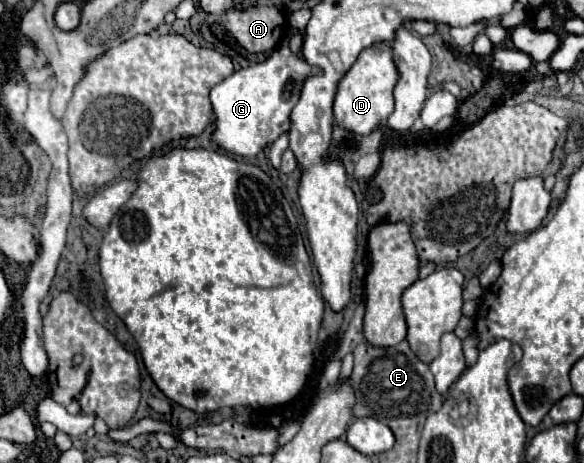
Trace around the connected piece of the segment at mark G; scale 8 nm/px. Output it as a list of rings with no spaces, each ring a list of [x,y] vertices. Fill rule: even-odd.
[[[287,43],[275,49],[263,63],[253,63],[247,69],[235,71],[211,89],[211,103],[215,113],[213,141],[229,153],[241,157],[255,157],[261,149],[273,143],[281,133],[291,129],[291,109],[299,101],[299,93],[307,77],[319,75],[321,69],[307,65],[305,59],[295,55]]]

